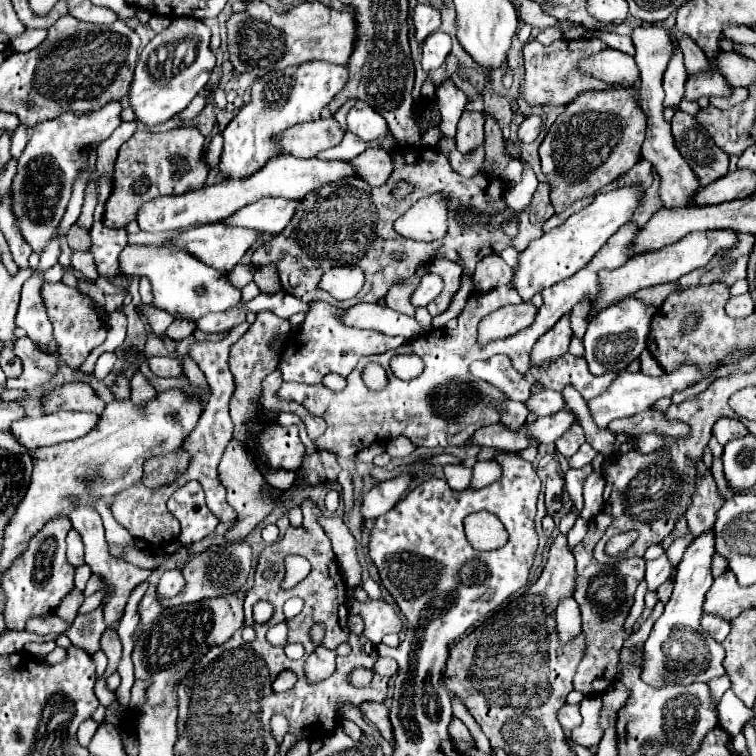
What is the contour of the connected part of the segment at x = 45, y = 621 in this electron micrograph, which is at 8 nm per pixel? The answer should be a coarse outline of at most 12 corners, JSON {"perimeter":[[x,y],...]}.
{"perimeter":[[56,613],[30,617],[26,629],[38,635],[64,633],[70,623]]}

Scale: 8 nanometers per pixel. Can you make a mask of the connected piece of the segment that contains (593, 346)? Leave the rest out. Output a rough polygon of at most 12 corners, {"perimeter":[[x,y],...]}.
{"perimeter":[[636,297],[588,323],[592,375],[618,373],[646,349],[654,305]]}

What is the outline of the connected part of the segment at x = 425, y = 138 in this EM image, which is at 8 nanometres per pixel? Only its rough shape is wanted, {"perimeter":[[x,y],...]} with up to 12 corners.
{"perimeter":[[439,127],[429,129],[421,138],[424,147],[436,147]]}

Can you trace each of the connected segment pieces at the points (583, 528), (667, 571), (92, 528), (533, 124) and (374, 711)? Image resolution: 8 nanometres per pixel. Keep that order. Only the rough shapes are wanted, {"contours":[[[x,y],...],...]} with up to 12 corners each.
{"contours":[[[578,517],[567,534],[573,549],[584,539],[588,521]],[[666,553],[646,561],[648,589],[656,591],[674,575]],[[78,505],[68,515],[80,533],[86,563],[112,595],[104,601],[106,627],[122,617],[130,591],[154,570],[112,557],[102,519]],[[526,117],[518,127],[518,139],[532,143],[542,129],[542,119]],[[362,705],[362,715],[372,721],[382,737],[394,743],[388,707]]]}

